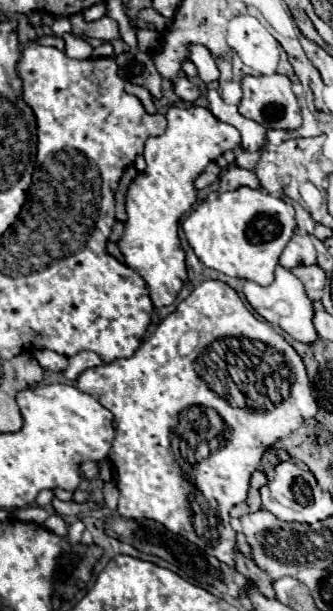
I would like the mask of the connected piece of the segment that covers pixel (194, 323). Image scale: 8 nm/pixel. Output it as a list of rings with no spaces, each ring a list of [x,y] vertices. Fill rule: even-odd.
[[[203,281],[199,287],[193,289],[193,293],[191,293],[187,299],[183,299],[183,301],[177,305],[177,311],[169,313],[169,315],[159,323],[159,327],[155,329],[155,333],[153,333],[147,341],[143,341],[143,345],[135,351],[133,357],[117,359],[117,361],[103,363],[103,365],[93,367],[93,369],[85,369],[85,373],[81,373],[81,377],[77,377],[77,389],[83,391],[83,393],[89,393],[89,395],[99,395],[99,403],[101,403],[103,407],[107,407],[107,409],[115,415],[115,421],[117,421],[117,435],[115,435],[113,447],[111,447],[111,451],[109,451],[109,461],[111,461],[111,465],[113,465],[115,483],[117,483],[117,489],[119,489],[117,513],[119,513],[121,517],[125,517],[125,519],[143,519],[143,517],[147,517],[147,519],[159,521],[159,523],[163,523],[169,531],[173,531],[173,533],[177,533],[177,535],[189,539],[191,543],[195,543],[195,545],[199,545],[199,547],[205,547],[205,545],[207,545],[207,553],[209,553],[209,555],[215,555],[219,561],[227,563],[229,567],[233,567],[235,549],[237,549],[237,547],[235,547],[235,531],[233,531],[231,525],[229,525],[229,509],[231,509],[235,503],[241,503],[241,501],[247,499],[247,489],[249,489],[251,471],[255,471],[255,469],[259,467],[259,459],[261,459],[263,451],[269,449],[275,441],[279,441],[279,439],[287,437],[289,433],[293,433],[307,417],[311,417],[311,415],[317,413],[317,401],[314,396],[313,386],[309,381],[301,357],[297,355],[297,351],[295,351],[295,349],[293,349],[267,321],[257,319],[257,317],[245,307],[245,303],[243,303],[241,297],[235,293],[235,289],[231,289],[231,287],[229,287],[227,283],[223,283],[223,281]],[[187,331],[195,331],[195,333],[197,333],[197,347],[195,347],[189,355],[181,355],[181,353],[179,353],[179,339],[181,339]],[[245,337],[257,339],[257,341],[245,341]],[[285,361],[287,361],[287,367],[291,367],[291,388],[289,399],[281,401],[281,397],[285,397],[285,393],[289,393],[289,369],[285,369]],[[189,405],[205,405],[205,409],[189,409]],[[199,443],[207,443],[209,449],[197,449]]]

